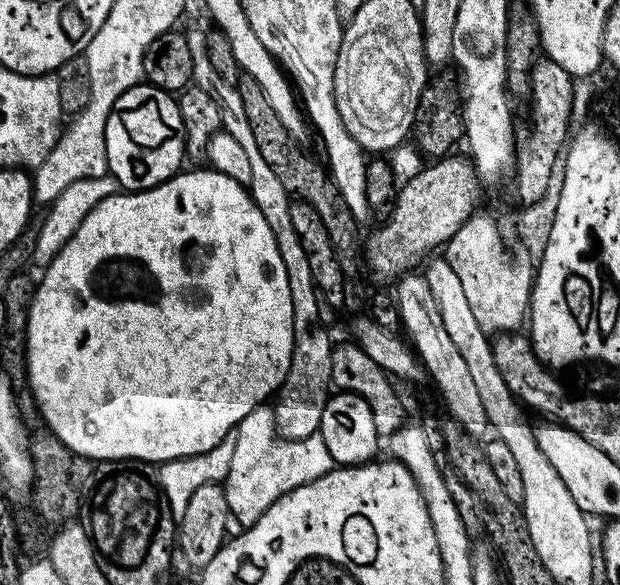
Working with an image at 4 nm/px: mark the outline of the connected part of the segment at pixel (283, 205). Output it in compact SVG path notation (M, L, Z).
M204 27L188 29L185 32L187 46L191 46L193 83L203 90L207 90L207 94L211 94L211 98L215 98L215 102L221 107L222 129L229 132L230 136L235 138L235 141L239 142L239 145L243 146L244 151L246 151L248 161L251 162L251 180L247 185L247 191L252 196L257 211L263 214L263 218L267 218L268 235L271 237L272 243L279 246L279 254L283 254L283 262L281 264L287 266L287 279L291 290L291 314L293 315L293 353L291 354L291 366L287 370L287 378L283 378L281 387L275 396L277 404L274 403L272 409L273 417L277 419L278 433L287 440L302 440L308 436L318 435L321 426L323 410L331 395L331 385L333 383L332 356L335 340L329 337L329 332L325 329L324 322L321 321L323 300L317 291L317 284L313 280L311 266L307 263L307 253L303 251L303 242L299 242L299 234L295 234L295 225L291 223L290 194L283 186L283 182L279 182L278 176L275 175L275 170L271 170L271 166L267 166L267 162L263 159L263 154L259 154L259 146L255 142L255 134L251 130L251 122L243 110L243 98L239 98L237 85L227 82L223 78L219 78L219 74L215 74L215 69L212 68L211 61L209 61L207 55L207 38L205 34L206 29Z

